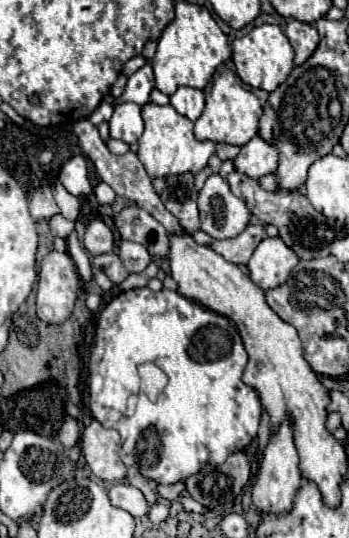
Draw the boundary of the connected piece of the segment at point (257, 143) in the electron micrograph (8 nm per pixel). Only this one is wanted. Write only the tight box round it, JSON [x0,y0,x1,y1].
[234,137,278,179]

